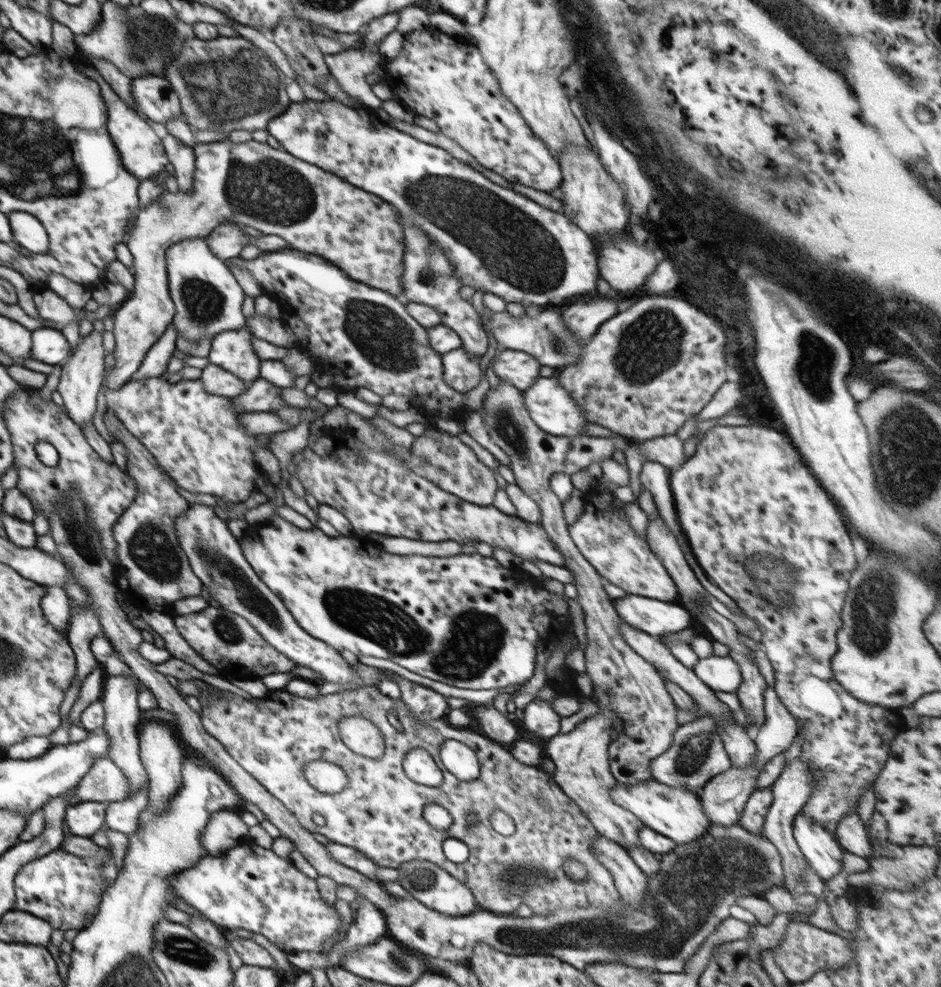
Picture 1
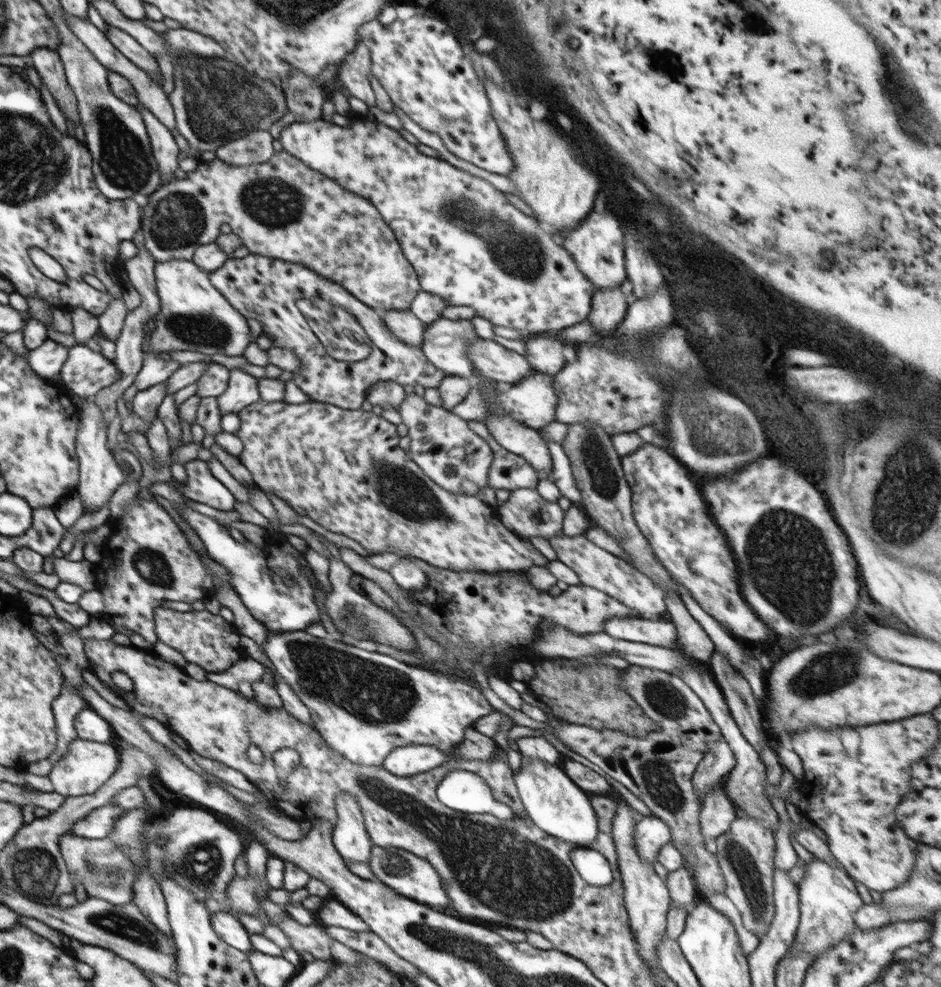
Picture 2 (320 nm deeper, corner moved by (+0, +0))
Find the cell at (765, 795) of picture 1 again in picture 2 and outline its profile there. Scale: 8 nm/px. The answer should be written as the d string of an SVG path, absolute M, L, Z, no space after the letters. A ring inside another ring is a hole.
M738 817L731 823L729 832L716 839L715 854L725 882L725 895L735 904L743 925L758 939L770 928L775 917L774 877L777 844L774 829L763 820Z

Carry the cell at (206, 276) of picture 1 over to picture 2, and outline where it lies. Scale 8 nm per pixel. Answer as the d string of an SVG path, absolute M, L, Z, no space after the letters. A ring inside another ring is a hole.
M182 260L156 263L154 272L156 292L160 299L160 312L155 317L156 329L151 333L148 346L143 348L143 354L168 357L169 352L192 350L192 352L202 352L202 354L242 356L251 343L247 319L242 317L242 314L238 313L238 310L214 288L209 279L210 272L202 270L192 261Z

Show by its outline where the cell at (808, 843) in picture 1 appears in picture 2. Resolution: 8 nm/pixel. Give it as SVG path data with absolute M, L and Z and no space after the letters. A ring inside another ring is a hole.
M815 857L807 864L802 881L798 883L800 893L800 918L797 933L789 952L805 952L815 961L829 948L855 932L855 912L865 905L857 891L855 882L842 868Z

